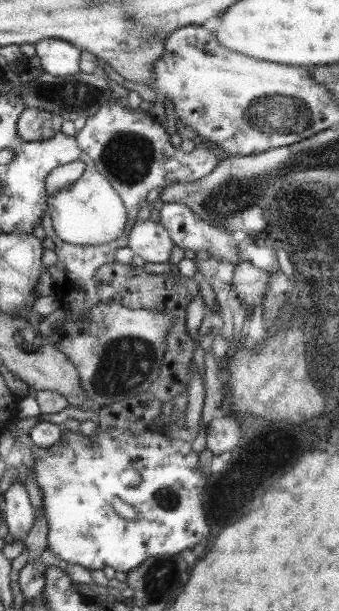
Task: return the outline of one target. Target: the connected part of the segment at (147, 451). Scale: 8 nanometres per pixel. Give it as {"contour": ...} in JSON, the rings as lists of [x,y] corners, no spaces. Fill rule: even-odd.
{"contour":[[[95,427],[91,435],[84,436],[83,434],[73,433],[66,431],[64,435],[61,435],[64,441],[57,441],[55,445],[49,448],[38,448],[37,446],[31,446],[31,457],[33,457],[33,479],[37,483],[43,497],[42,505],[43,511],[45,511],[45,521],[47,521],[47,533],[46,533],[46,548],[53,553],[57,559],[61,559],[67,565],[79,565],[88,570],[103,569],[105,567],[111,567],[115,572],[127,572],[137,568],[144,559],[147,557],[155,557],[155,555],[175,555],[179,551],[185,551],[185,549],[191,549],[193,545],[197,543],[205,543],[207,539],[207,523],[205,523],[203,509],[201,509],[201,489],[206,484],[207,475],[201,471],[197,471],[197,452],[191,449],[190,441],[186,437],[178,437],[174,440],[169,440],[163,434],[158,434],[156,431],[151,431],[149,428],[139,433],[139,435],[131,435],[129,431],[119,431],[119,429],[105,429],[101,431],[99,427]],[[127,471],[139,471],[141,480],[137,487],[126,487],[128,481]],[[110,499],[121,499],[123,503],[135,507],[137,511],[137,518],[135,520],[125,521],[121,516],[117,515],[117,512],[113,510],[113,507],[109,505]]]}

